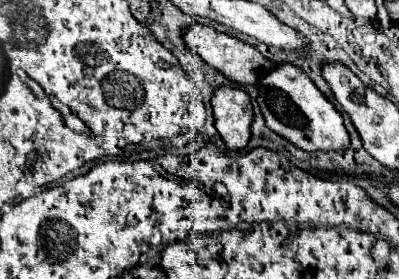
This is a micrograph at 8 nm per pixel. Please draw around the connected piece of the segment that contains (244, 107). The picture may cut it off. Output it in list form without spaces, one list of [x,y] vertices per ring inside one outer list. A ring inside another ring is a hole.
[[[220,86],[212,96],[214,126],[230,150],[246,148],[252,136],[252,104],[250,96],[234,86]]]

